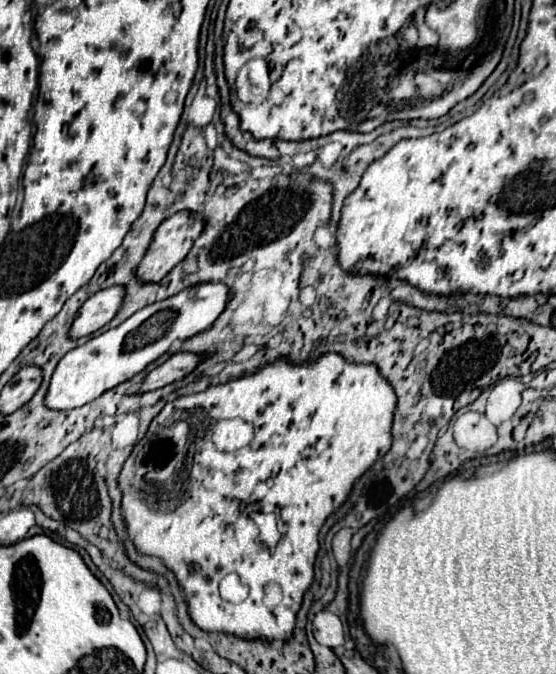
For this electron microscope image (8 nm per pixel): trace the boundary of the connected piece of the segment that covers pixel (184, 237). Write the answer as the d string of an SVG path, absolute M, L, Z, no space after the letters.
M177 212L173 214L171 218L163 220L161 226L155 230L153 234L153 240L143 256L143 260L137 264L135 268L135 276L141 280L141 282L161 282L191 250L193 242L199 238L201 230L203 230L205 222L203 218L199 218L197 214L189 214L189 212Z

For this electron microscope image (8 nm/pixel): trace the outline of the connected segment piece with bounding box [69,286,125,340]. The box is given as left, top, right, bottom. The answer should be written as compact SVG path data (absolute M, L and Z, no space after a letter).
M113 286L113 288L105 288L97 294L93 294L89 300L85 300L85 304L79 308L71 330L69 330L69 338L77 340L83 336L89 336L93 332L97 332L101 326L105 326L119 310L121 302L123 302L123 294L125 290L121 286Z

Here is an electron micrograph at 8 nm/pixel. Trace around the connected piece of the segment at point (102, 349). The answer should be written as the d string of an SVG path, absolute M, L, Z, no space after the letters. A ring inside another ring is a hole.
M197 284L167 300L141 308L121 326L89 338L85 344L69 350L59 360L45 394L45 406L49 410L71 410L99 398L105 390L111 390L117 384L129 380L149 362L157 360L163 352L169 350L175 340L187 340L209 330L225 310L227 298L229 294L225 284ZM151 328L155 328L155 332Z

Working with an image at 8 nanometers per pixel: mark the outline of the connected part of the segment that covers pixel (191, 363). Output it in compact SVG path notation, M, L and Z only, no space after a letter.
M177 352L173 354L167 362L163 362L161 366L157 366L155 370L151 370L139 388L139 394L149 392L149 390L157 390L163 388L179 378L183 378L185 374L189 374L197 364L201 362L201 356L197 354L189 354L189 352Z

